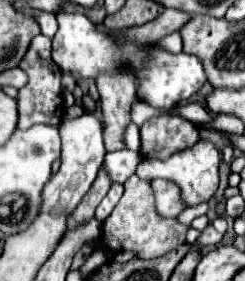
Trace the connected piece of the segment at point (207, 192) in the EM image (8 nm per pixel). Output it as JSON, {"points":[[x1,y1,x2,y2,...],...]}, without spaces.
{"points":[[200,139,200,142,188,150,180,150,172,154,166,160,156,160,156,158,144,158,136,170,136,174,144,180,154,180,154,178,166,178,176,182,182,188,182,198,186,206,196,206,200,202,210,200,210,196,218,188,218,166,220,166,220,152,212,142,207,139]]}

